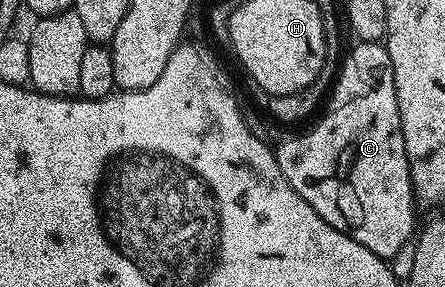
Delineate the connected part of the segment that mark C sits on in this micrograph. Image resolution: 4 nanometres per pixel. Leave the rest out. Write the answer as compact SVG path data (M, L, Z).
M361 41L353 44L353 46L352 50L350 50L350 48L347 50L346 56L339 66L334 88L330 93L332 110L330 110L309 133L304 133L301 137L292 137L289 141L282 142L280 146L275 146L274 152L276 154L278 167L282 171L282 175L290 183L290 187L294 187L294 191L298 191L298 195L302 199L306 199L306 203L310 203L310 207L314 207L314 211L318 211L318 215L322 219L326 219L326 223L330 223L330 227L342 231L347 237L354 239L374 255L385 259L393 259L392 257L398 256L399 253L403 251L404 244L406 244L408 240L408 244L413 240L414 234L418 229L418 221L416 225L416 205L418 206L418 197L412 188L412 168L408 162L406 143L402 135L402 119L398 111L398 95L396 94L396 84L394 83L394 67L392 66L392 60L390 59L387 48L385 48L381 42Z

